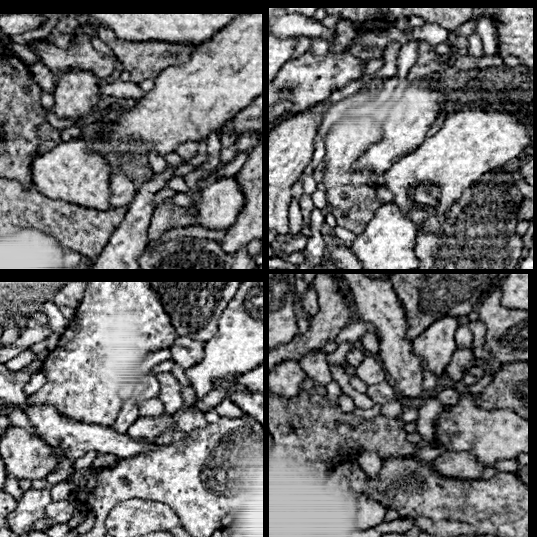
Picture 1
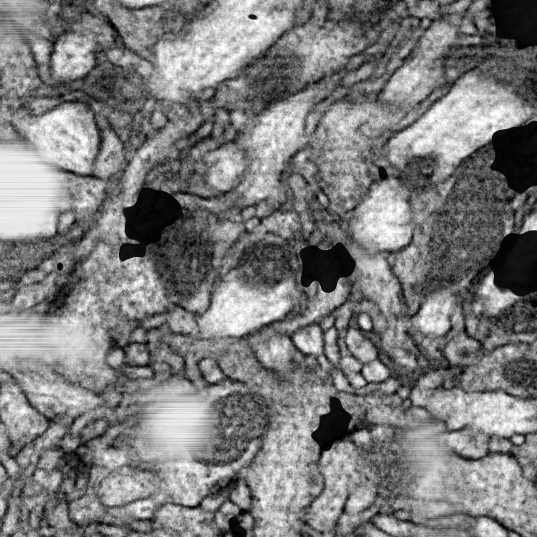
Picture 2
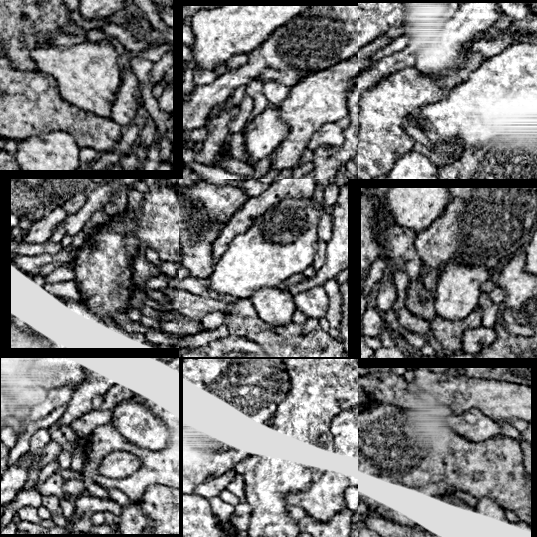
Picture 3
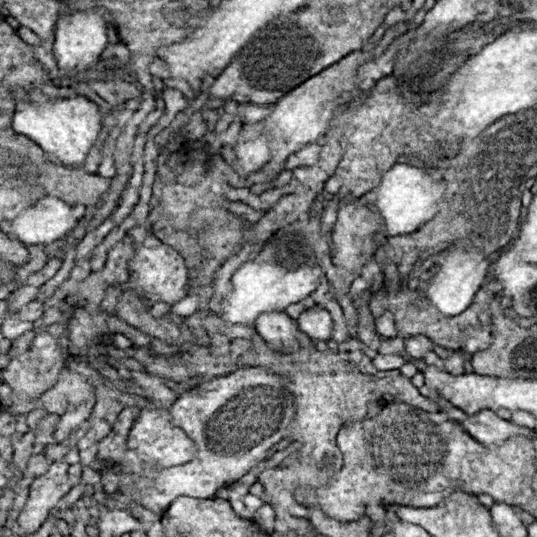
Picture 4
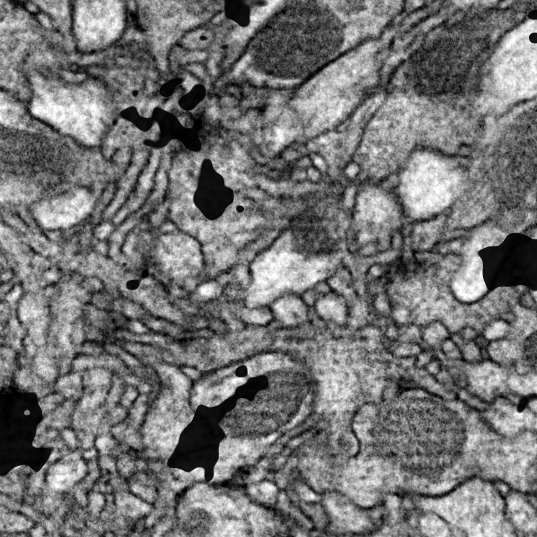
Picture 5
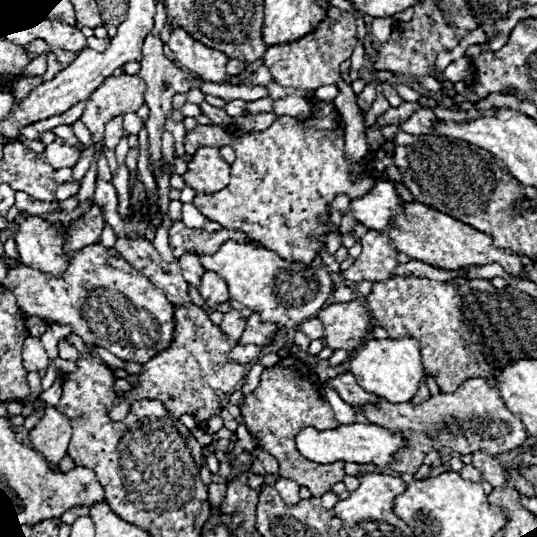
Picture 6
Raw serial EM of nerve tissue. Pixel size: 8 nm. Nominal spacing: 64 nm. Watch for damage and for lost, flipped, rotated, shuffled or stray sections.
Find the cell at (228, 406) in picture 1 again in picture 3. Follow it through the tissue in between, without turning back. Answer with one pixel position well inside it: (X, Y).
(211, 323)

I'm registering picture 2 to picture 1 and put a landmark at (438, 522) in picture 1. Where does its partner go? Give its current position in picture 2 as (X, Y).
(430, 502)

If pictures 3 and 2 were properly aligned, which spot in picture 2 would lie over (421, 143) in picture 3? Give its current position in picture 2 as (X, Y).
(398, 168)

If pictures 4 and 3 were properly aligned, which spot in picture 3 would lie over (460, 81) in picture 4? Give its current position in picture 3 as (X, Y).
(482, 81)

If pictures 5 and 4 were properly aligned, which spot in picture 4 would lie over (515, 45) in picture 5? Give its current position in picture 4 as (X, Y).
(497, 57)

